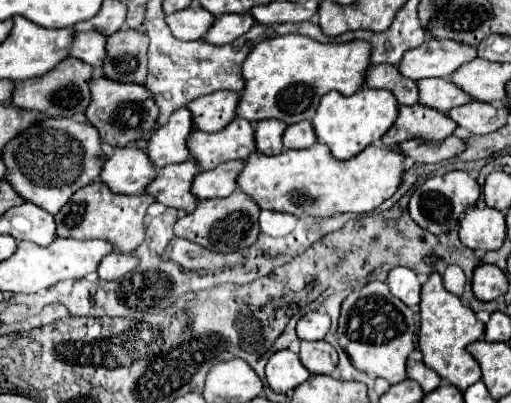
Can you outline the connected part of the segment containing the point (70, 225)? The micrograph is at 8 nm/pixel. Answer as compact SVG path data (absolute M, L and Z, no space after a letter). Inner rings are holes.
M97 180L89 186L83 186L77 190L77 194L71 196L71 202L55 214L57 222L57 236L63 238L79 238L79 240L109 240L125 254L131 254L143 240L145 240L145 214L147 208L155 202L151 194L111 194L111 188Z

